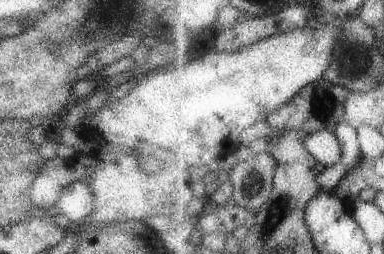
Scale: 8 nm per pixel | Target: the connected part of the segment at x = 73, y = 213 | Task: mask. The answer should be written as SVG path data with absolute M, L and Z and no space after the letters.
M76 181L62 190L54 211L66 215L70 223L78 224L82 220L90 219L94 207L95 198L91 188L83 181Z

